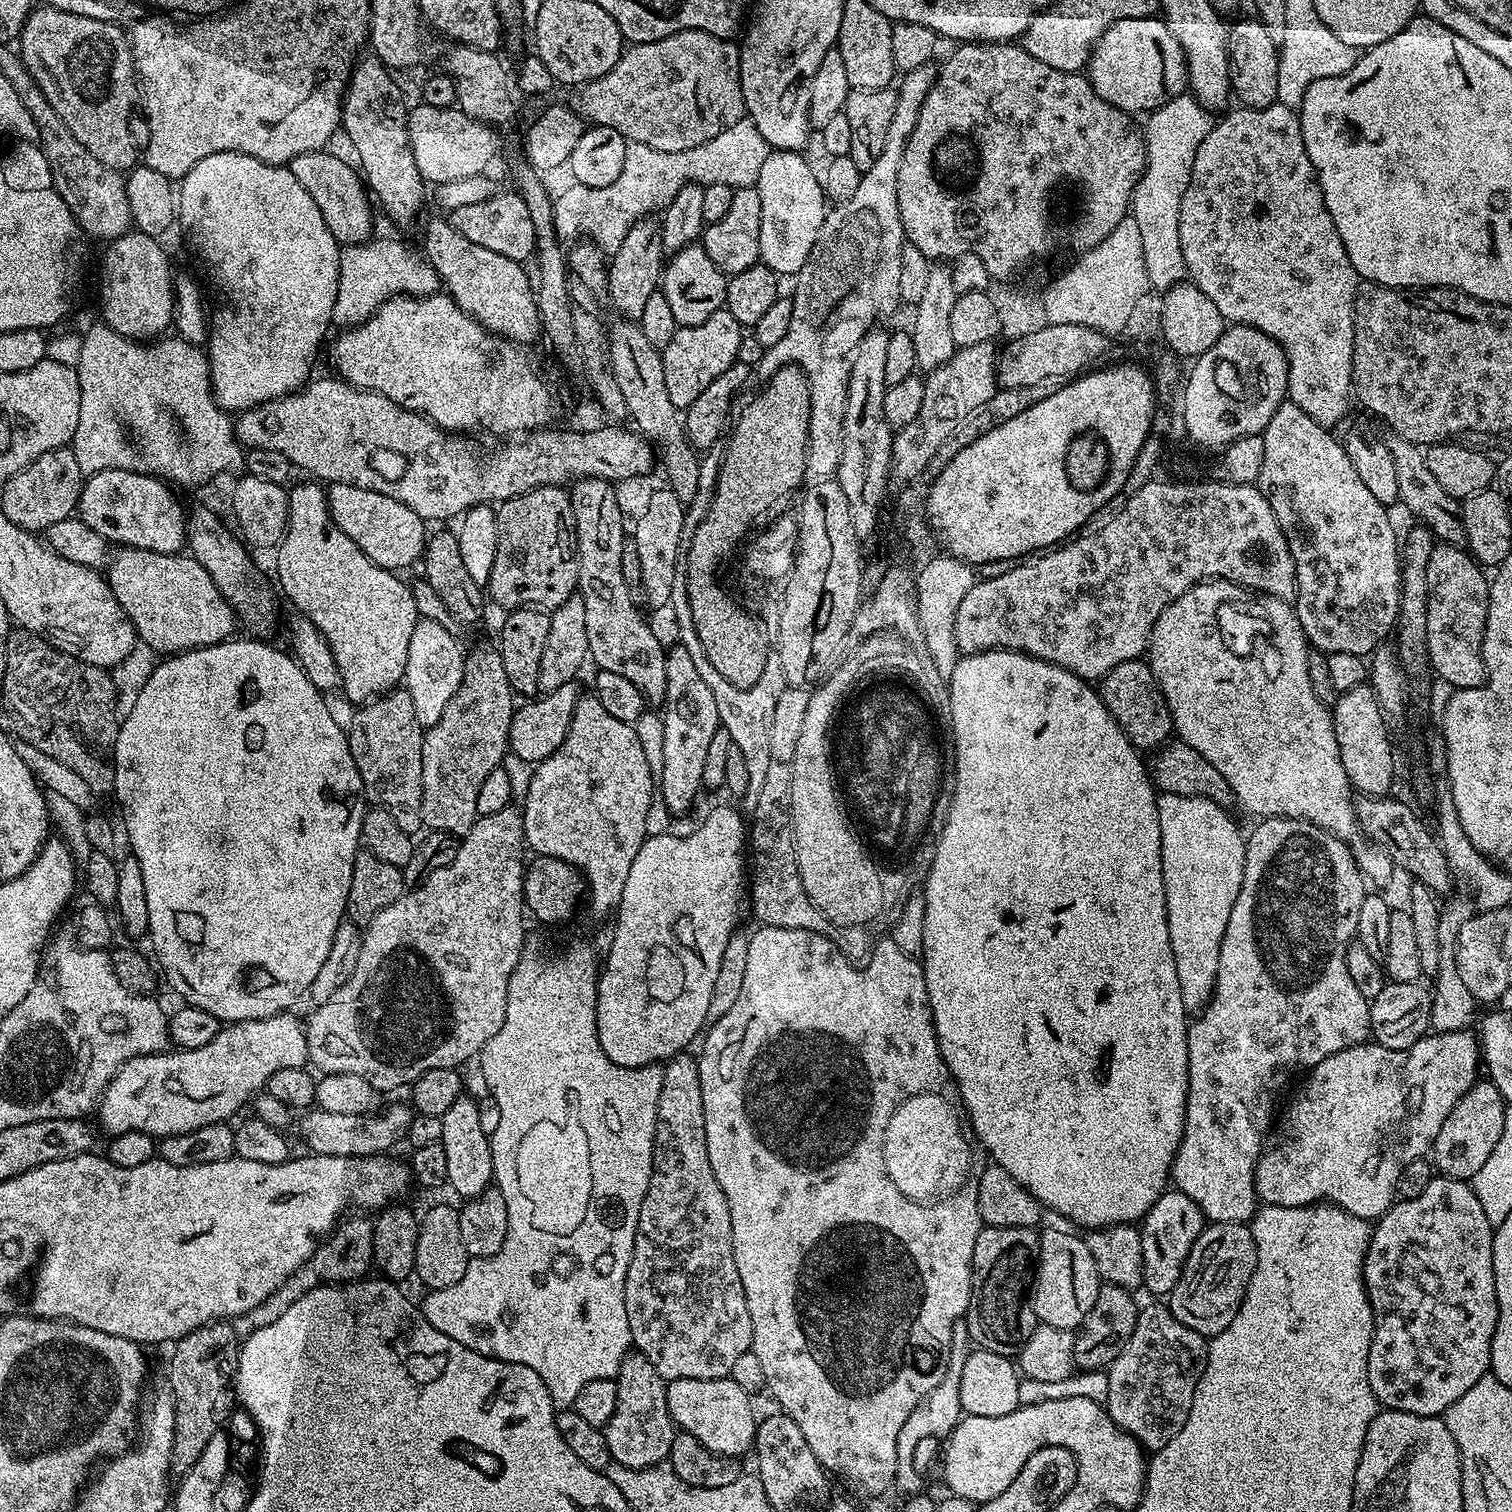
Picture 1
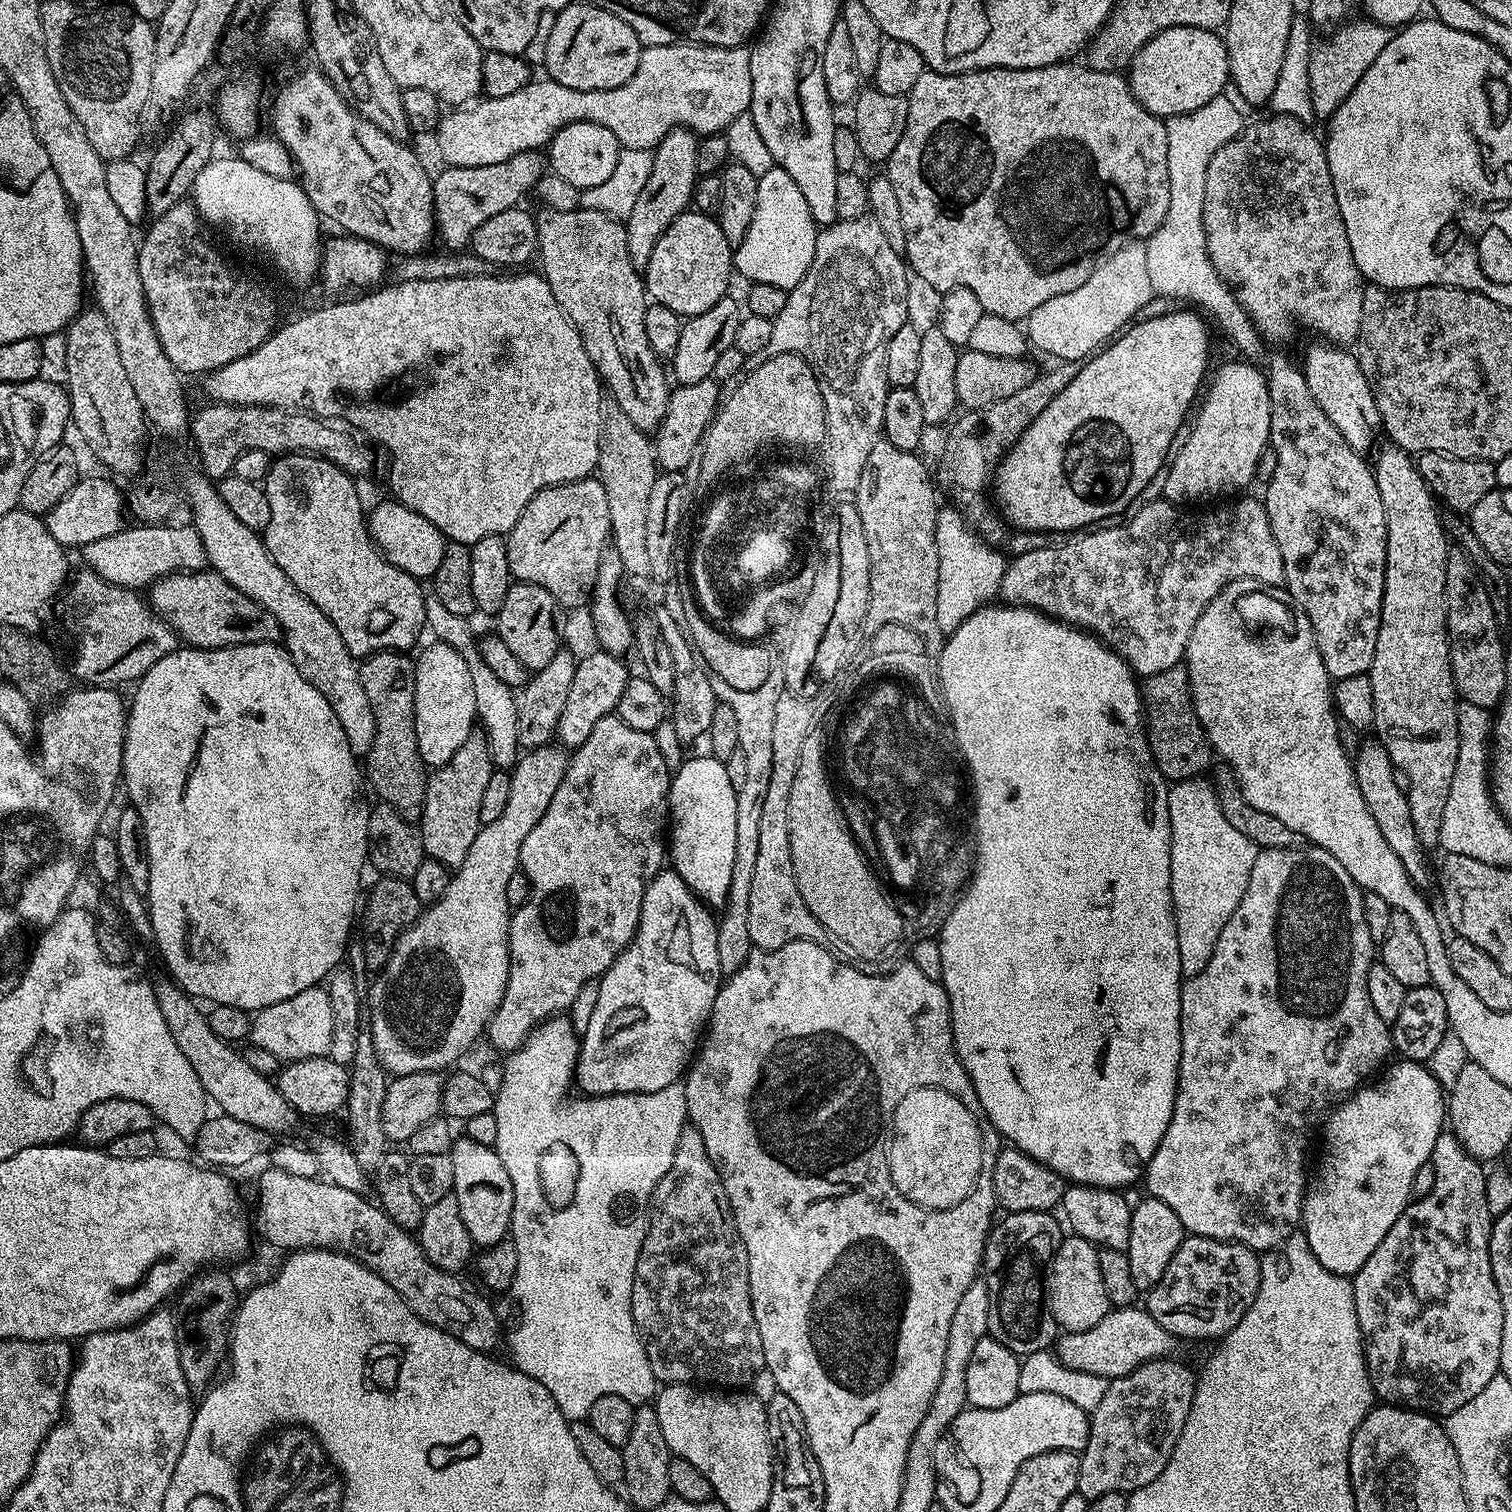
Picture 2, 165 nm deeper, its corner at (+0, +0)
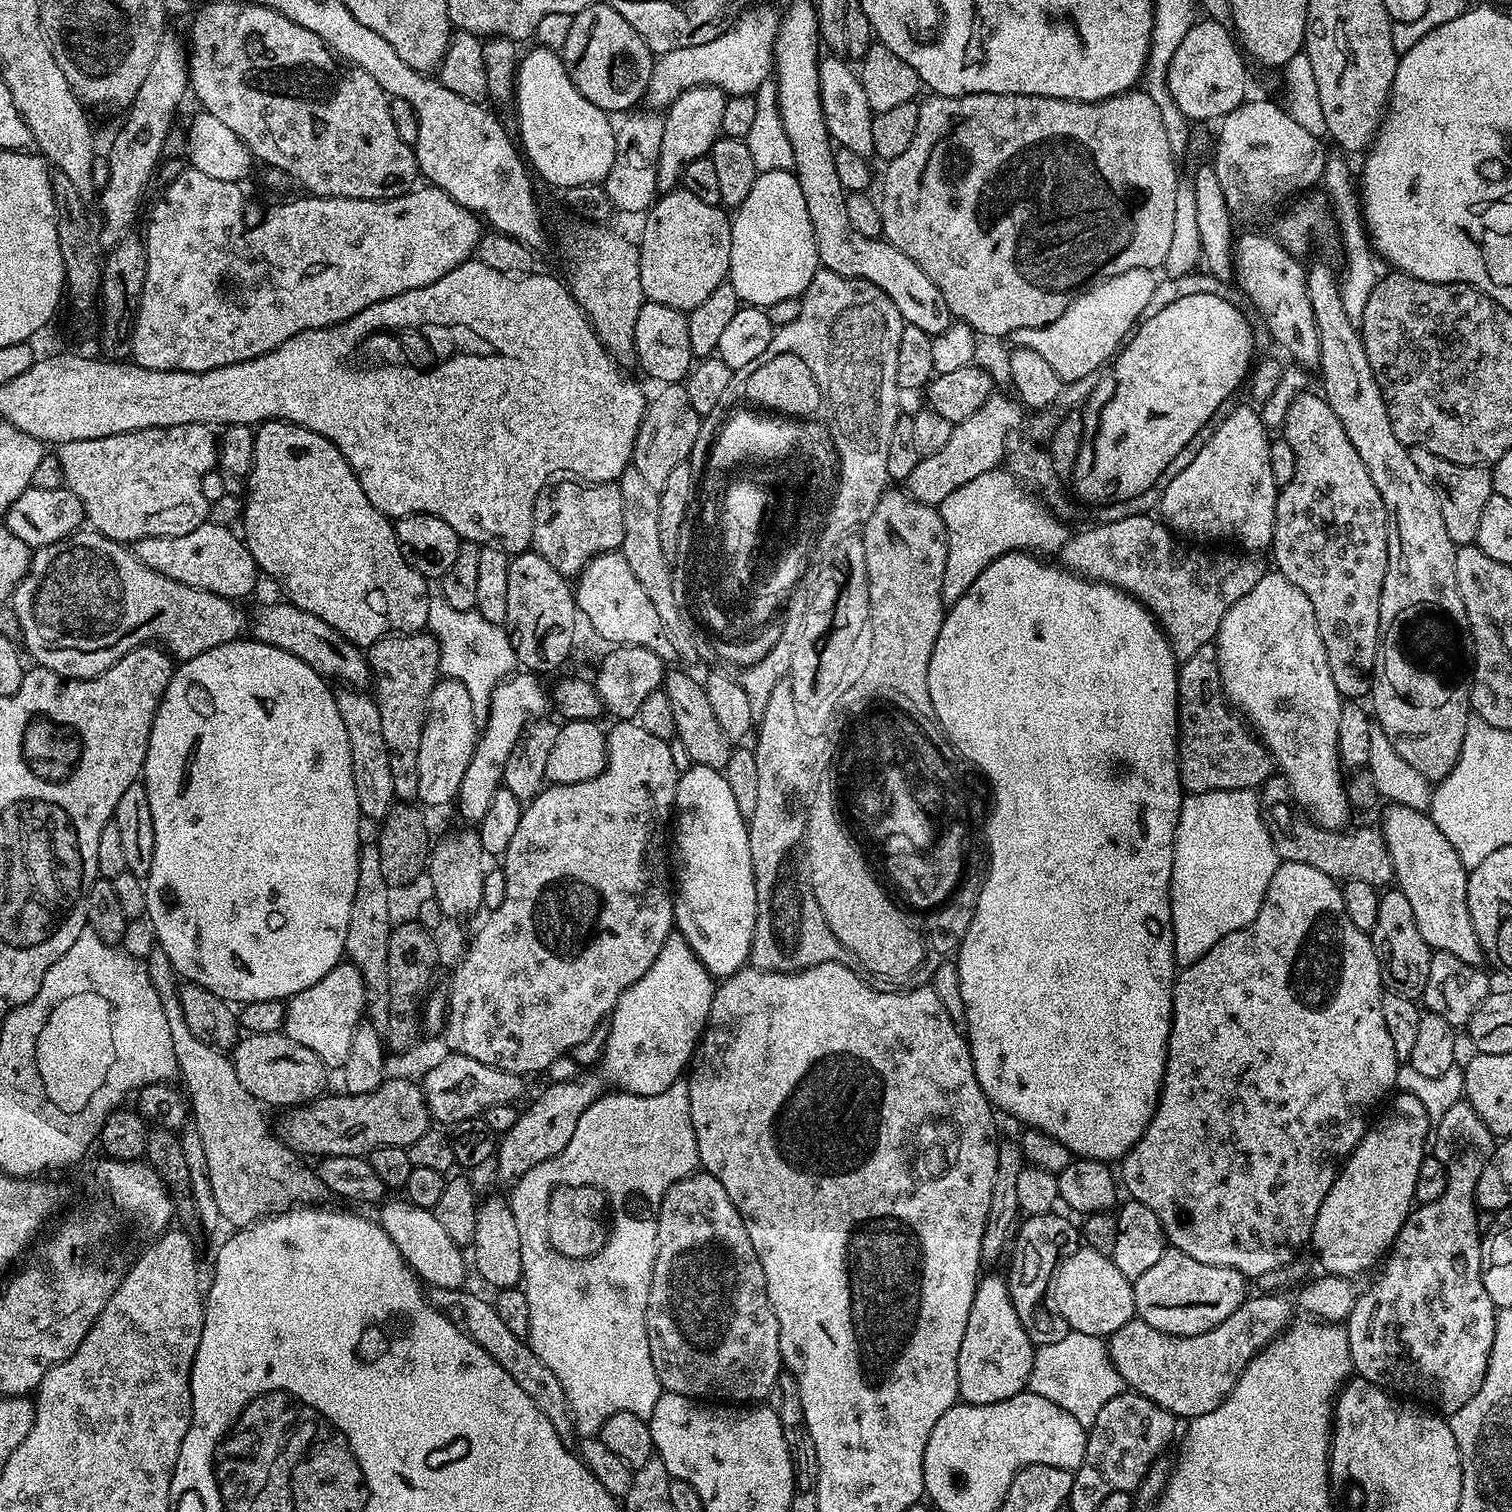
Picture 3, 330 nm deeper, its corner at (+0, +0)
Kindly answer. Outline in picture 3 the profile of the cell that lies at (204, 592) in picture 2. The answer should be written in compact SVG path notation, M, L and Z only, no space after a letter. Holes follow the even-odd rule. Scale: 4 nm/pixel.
M287 602L264 604L253 616L251 613L250 636L253 640L278 646L294 654L294 658L306 662L310 670L314 670L329 682L341 680L341 685L351 686L357 690L363 689L369 683L367 655L357 645L350 643L345 636L338 634L334 626L326 626L322 618L310 614L310 610L302 610Z

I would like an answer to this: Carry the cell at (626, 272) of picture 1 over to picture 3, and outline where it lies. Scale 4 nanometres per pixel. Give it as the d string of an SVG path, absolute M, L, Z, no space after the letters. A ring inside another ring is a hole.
M709 84L694 86L669 104L663 113L664 129L662 130L662 150L658 154L657 189L661 193L671 192L681 183L686 166L698 158L708 156L712 143L719 140L722 133L722 114L726 110L728 96L722 89Z

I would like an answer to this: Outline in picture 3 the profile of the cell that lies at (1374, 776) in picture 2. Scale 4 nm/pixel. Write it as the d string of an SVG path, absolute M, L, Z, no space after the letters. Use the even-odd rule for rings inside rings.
M1389 803L1387 807L1378 828L1383 832L1388 847L1395 887L1406 894L1406 902L1410 902L1410 910L1414 910L1414 922L1418 922L1418 931L1422 933L1422 938L1429 948L1437 952L1454 954L1454 958L1462 958L1462 962L1479 965L1485 955L1480 948L1474 922L1470 922L1470 910L1466 902L1469 869L1465 868L1462 858L1458 858L1458 850L1450 846L1446 834L1438 830L1427 811L1393 803Z

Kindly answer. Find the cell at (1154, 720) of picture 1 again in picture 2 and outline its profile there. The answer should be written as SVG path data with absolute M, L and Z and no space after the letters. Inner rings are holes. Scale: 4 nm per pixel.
M1178 663L1162 674L1147 677L1142 684L1142 699L1150 750L1165 780L1175 782L1203 777L1203 772L1214 761L1214 753L1194 710L1187 667Z

